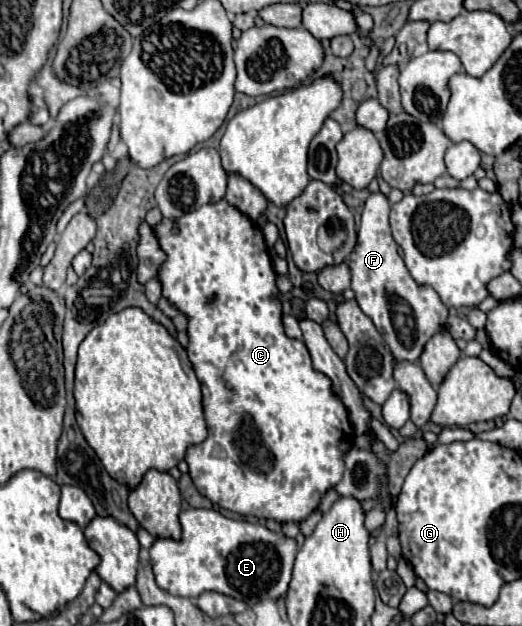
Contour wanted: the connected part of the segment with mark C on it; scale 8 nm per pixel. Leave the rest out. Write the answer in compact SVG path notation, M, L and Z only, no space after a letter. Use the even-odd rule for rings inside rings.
M221 200L217 204L201 206L199 210L193 210L179 220L163 220L155 230L157 230L157 238L159 238L161 248L167 252L167 260L159 270L159 280L163 284L163 296L171 304L175 304L183 314L189 316L187 354L189 354L193 370L201 382L205 420L207 420L207 430L209 430L209 438L205 438L201 444L189 446L187 454L185 454L185 462L189 464L189 474L193 478L193 484L197 486L197 490L205 498L209 498L213 504L219 504L221 508L225 508L229 512L265 518L265 520L273 518L275 522L281 522L281 524L305 520L311 512L317 510L325 492L331 490L333 484L337 484L337 480L341 480L341 472L345 470L343 458L345 458L345 452L353 446L355 430L353 430L353 424L349 422L349 414L347 414L341 398L333 392L331 380L313 368L311 356L309 356L309 350L305 348L305 344L301 340L287 338L283 332L281 300L279 300L279 290L275 286L275 270L271 266L271 258L267 254L267 246L265 246L265 240L263 240L259 226L253 224L237 208L233 208L227 200ZM211 296L215 296L213 302L209 302Z

